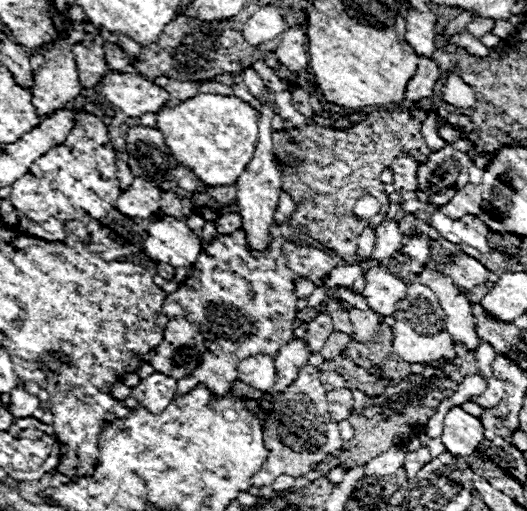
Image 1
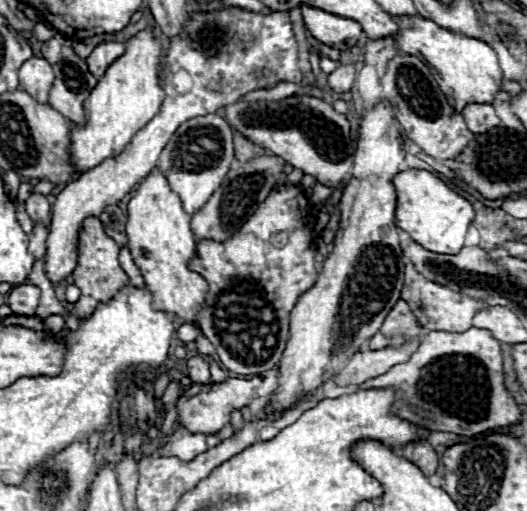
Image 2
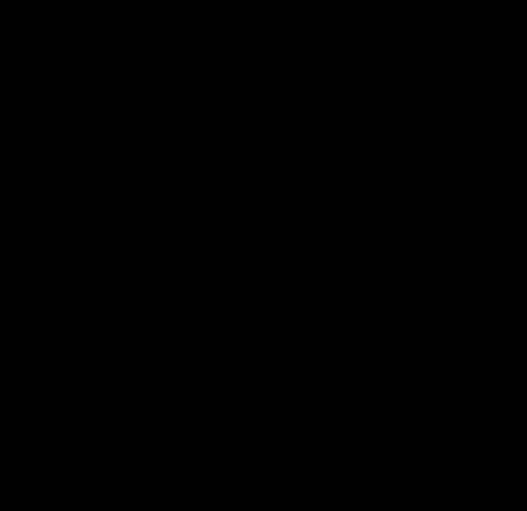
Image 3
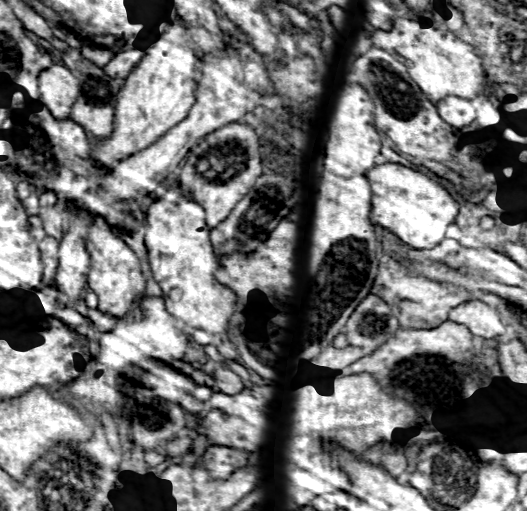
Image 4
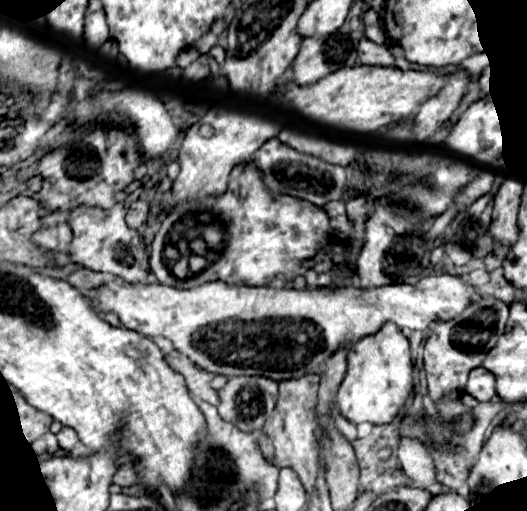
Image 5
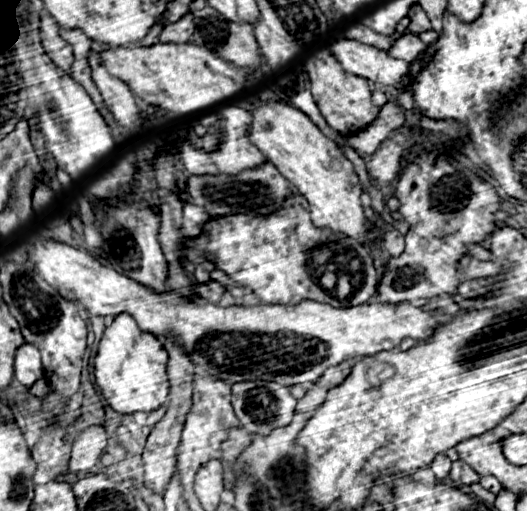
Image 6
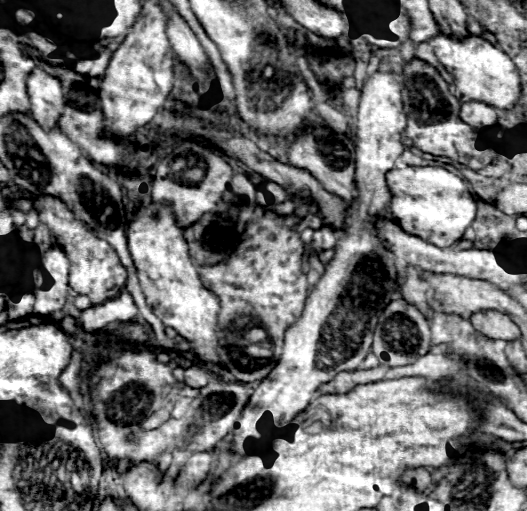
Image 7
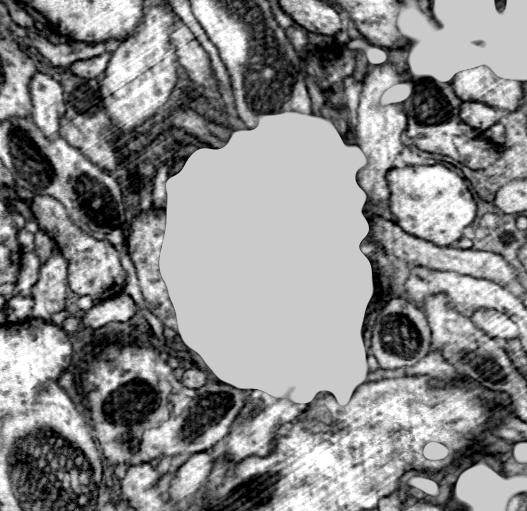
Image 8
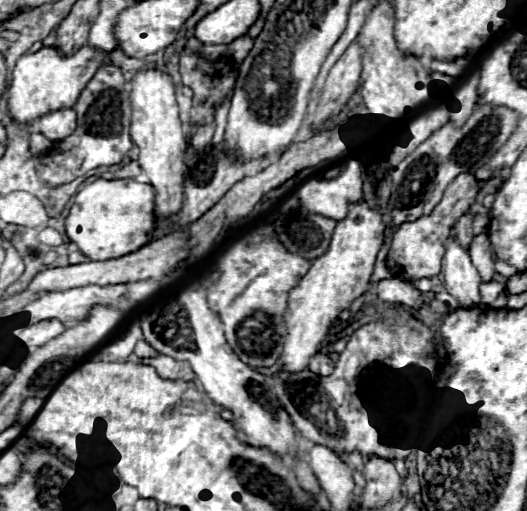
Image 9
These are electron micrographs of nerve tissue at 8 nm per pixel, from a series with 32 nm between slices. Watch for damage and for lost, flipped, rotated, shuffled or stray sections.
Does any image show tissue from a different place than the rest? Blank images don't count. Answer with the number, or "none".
1

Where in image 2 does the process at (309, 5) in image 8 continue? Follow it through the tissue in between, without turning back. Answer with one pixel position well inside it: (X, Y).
(333, 31)

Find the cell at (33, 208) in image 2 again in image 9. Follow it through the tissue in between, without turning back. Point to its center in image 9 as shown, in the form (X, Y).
(462, 230)

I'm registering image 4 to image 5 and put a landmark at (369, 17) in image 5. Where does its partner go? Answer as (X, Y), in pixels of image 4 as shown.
(85, 57)

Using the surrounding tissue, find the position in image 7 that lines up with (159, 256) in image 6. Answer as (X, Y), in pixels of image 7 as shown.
(320, 179)

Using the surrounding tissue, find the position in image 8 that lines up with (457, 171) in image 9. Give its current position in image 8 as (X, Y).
(50, 192)

